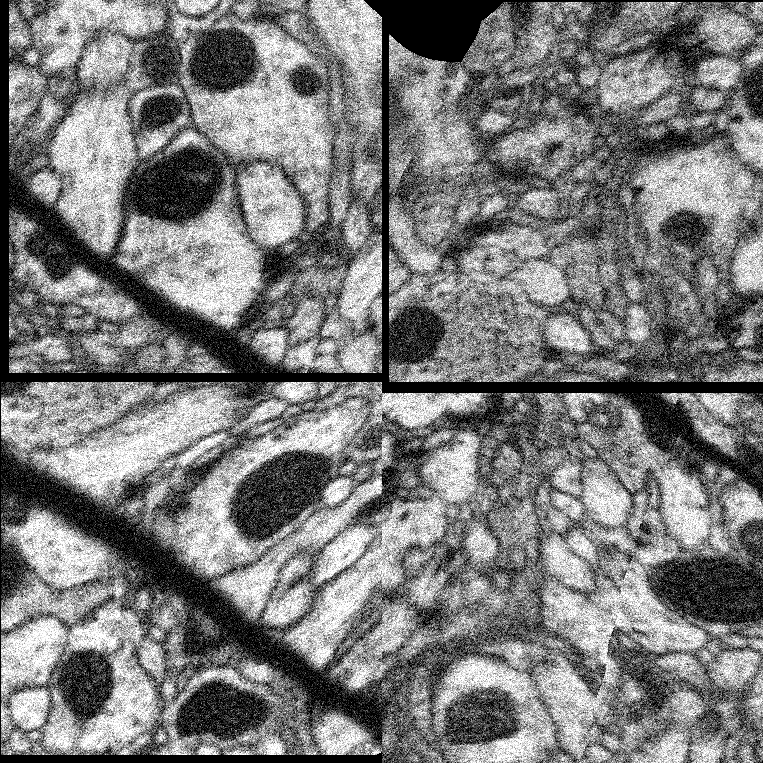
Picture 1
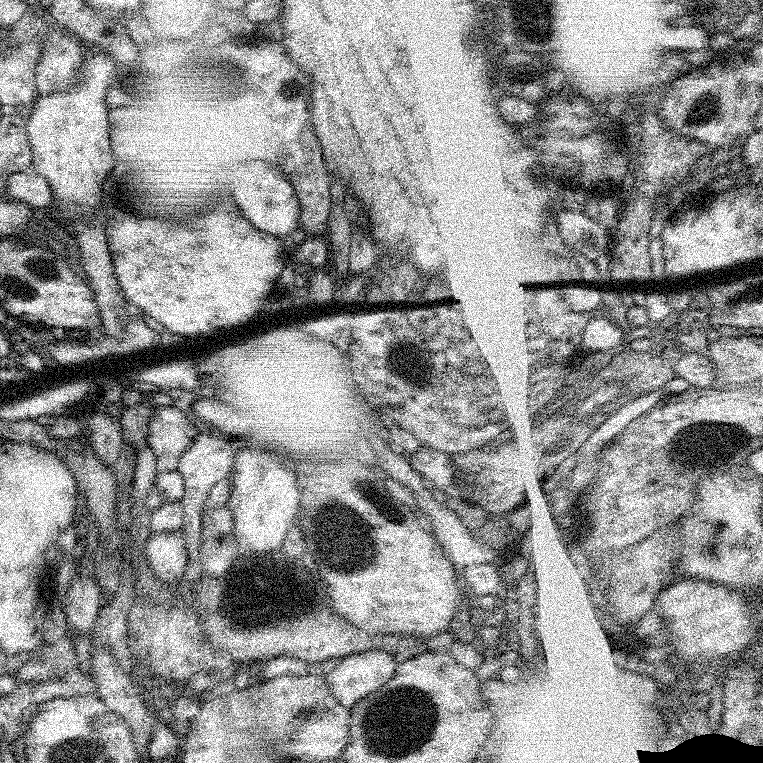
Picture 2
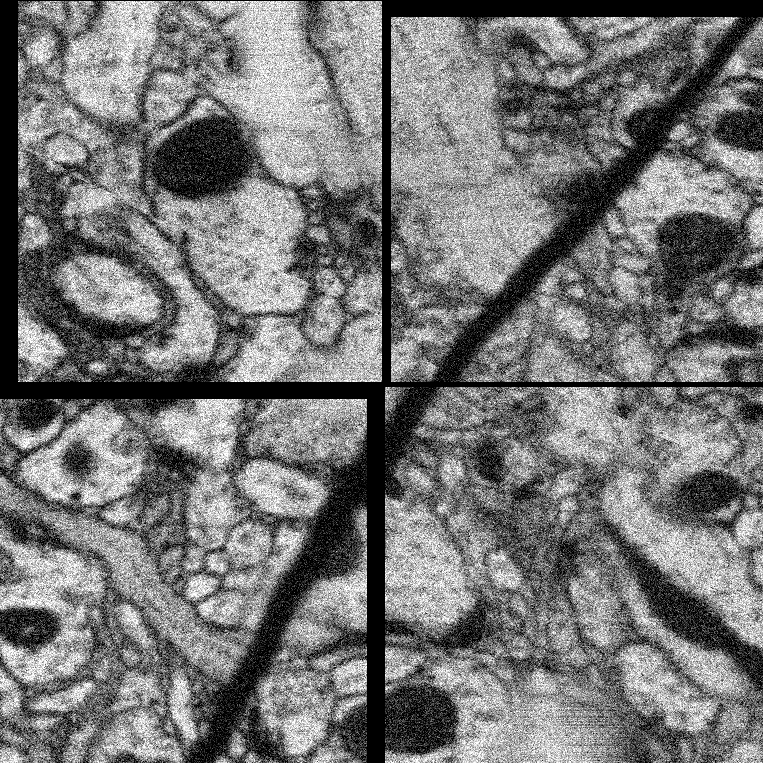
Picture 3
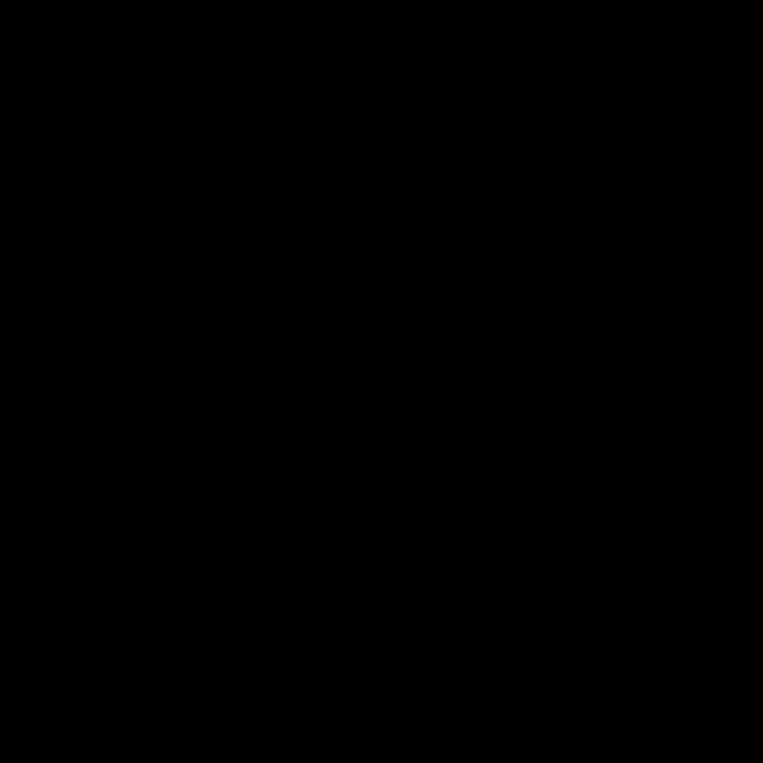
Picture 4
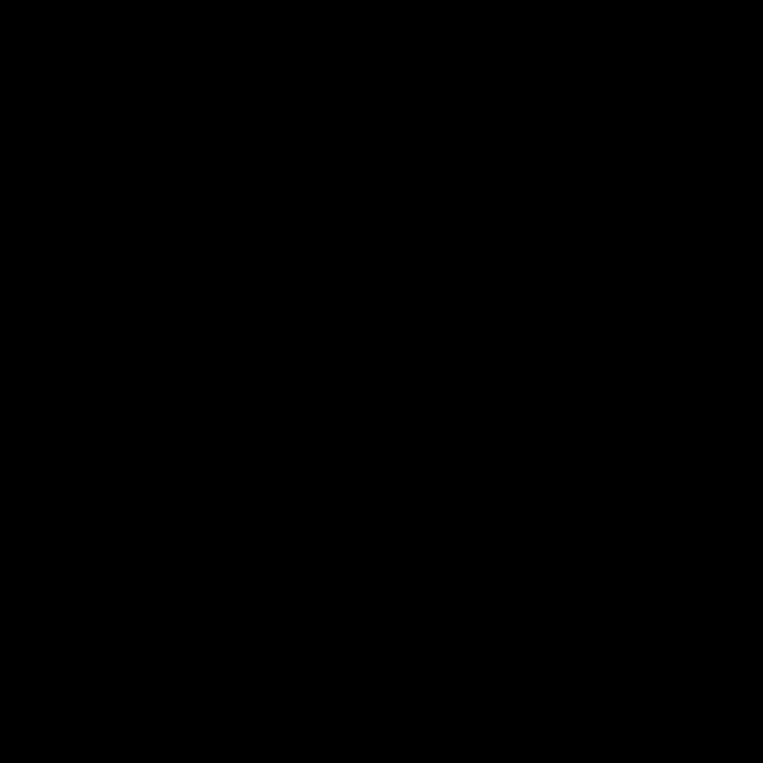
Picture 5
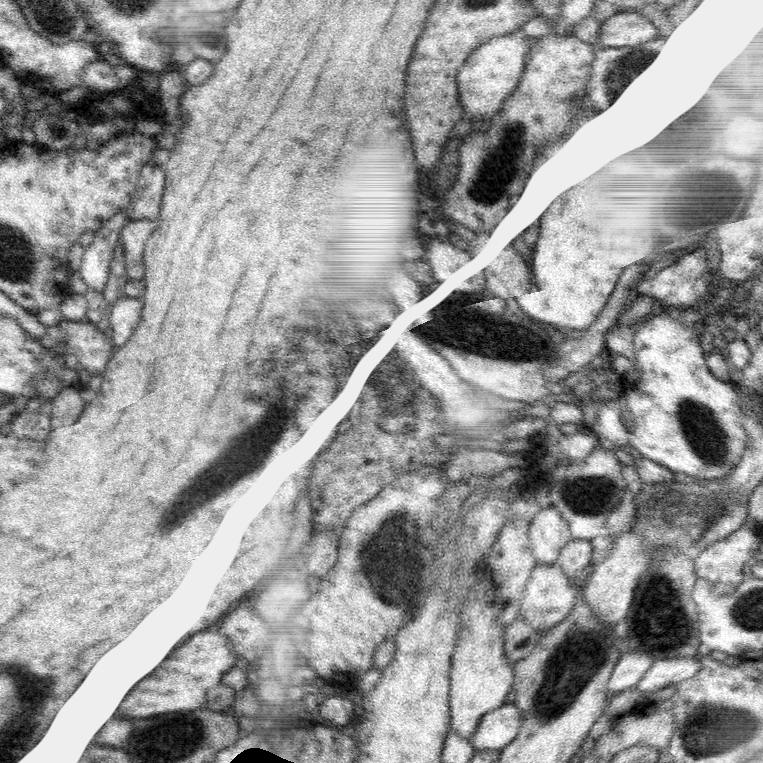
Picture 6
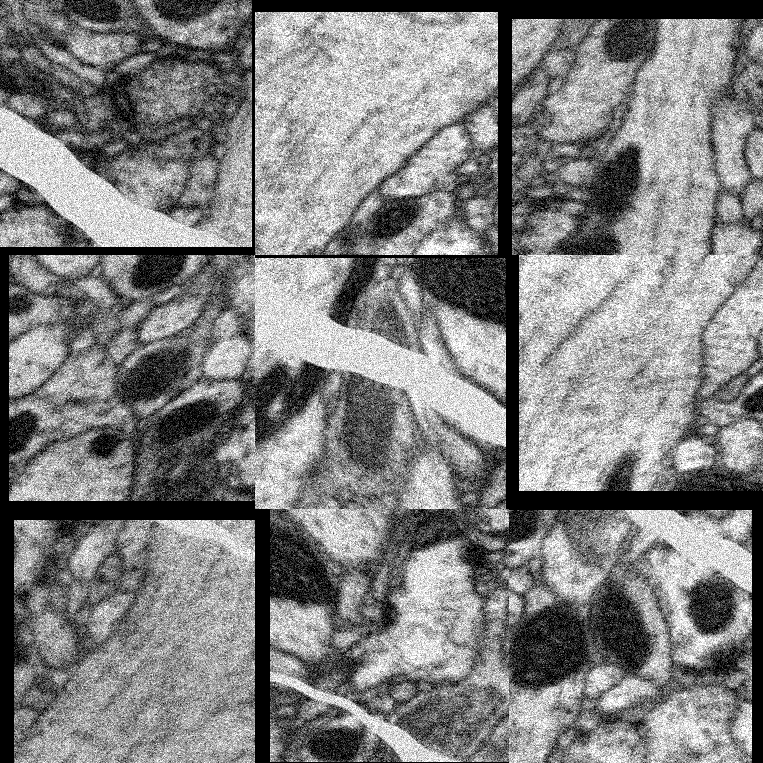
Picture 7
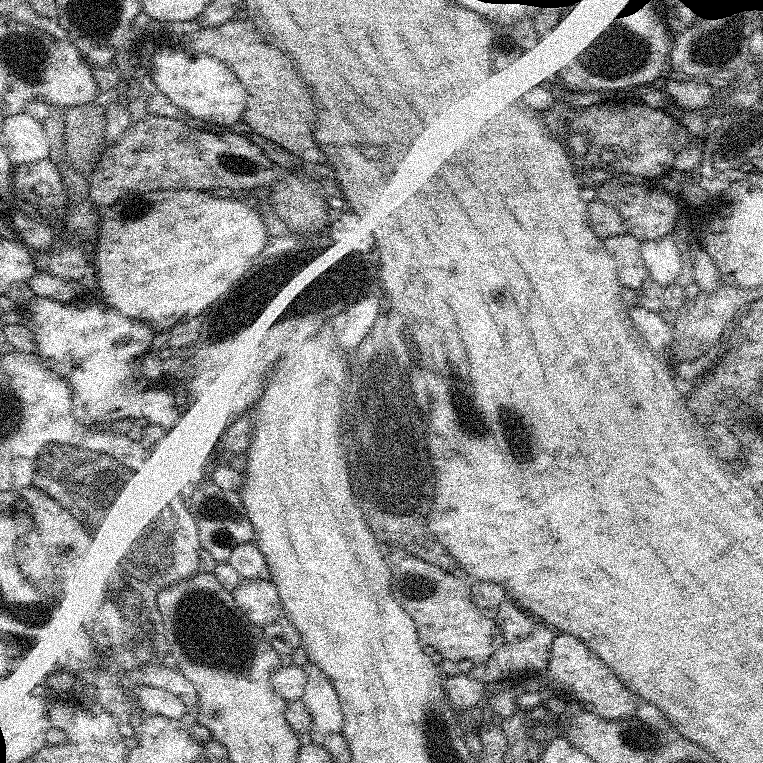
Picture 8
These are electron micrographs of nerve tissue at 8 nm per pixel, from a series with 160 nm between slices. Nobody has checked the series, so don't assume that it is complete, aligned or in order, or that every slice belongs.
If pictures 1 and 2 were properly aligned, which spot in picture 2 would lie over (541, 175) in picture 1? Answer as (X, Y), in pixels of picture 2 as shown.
(568, 191)

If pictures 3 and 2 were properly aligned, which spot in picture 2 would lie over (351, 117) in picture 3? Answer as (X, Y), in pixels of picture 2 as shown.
(318, 137)

